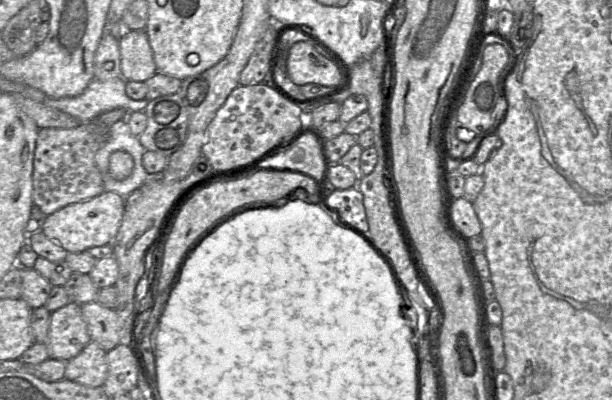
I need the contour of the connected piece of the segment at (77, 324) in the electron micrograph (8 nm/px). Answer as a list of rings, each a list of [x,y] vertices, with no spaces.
[[[69,304],[51,313],[46,347],[49,358],[68,361],[91,342],[81,305]]]

